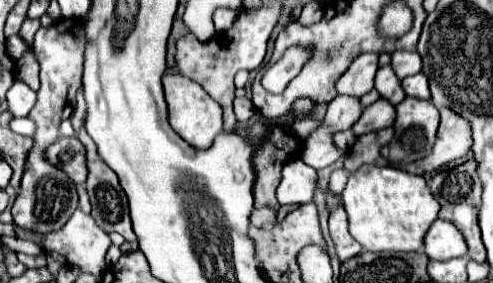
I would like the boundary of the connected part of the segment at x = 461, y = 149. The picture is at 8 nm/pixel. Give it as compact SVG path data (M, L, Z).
M439 108L441 112L441 124L437 132L437 142L433 146L433 152L423 158L421 162L405 164L403 170L411 174L425 174L433 172L439 166L453 162L457 158L463 158L471 150L471 124L451 108Z

